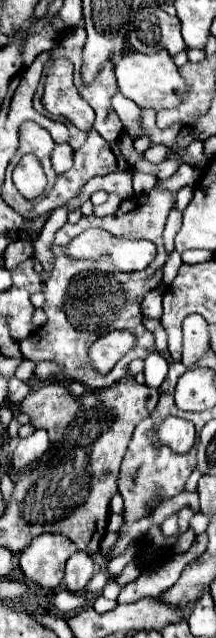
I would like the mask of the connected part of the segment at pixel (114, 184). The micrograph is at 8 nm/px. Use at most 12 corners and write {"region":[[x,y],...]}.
{"region":[[132,169],[94,177],[68,207],[78,209],[94,191],[116,191],[128,199],[132,191]]}

